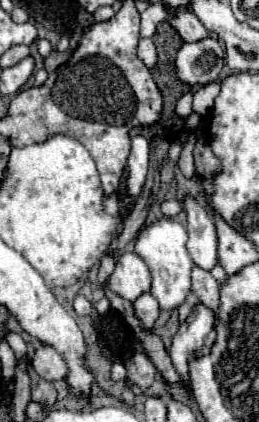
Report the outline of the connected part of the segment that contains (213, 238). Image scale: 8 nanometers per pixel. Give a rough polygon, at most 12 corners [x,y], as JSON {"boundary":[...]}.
{"boundary":[[186,198],[186,250],[196,266],[218,264],[218,236],[208,210]]}

